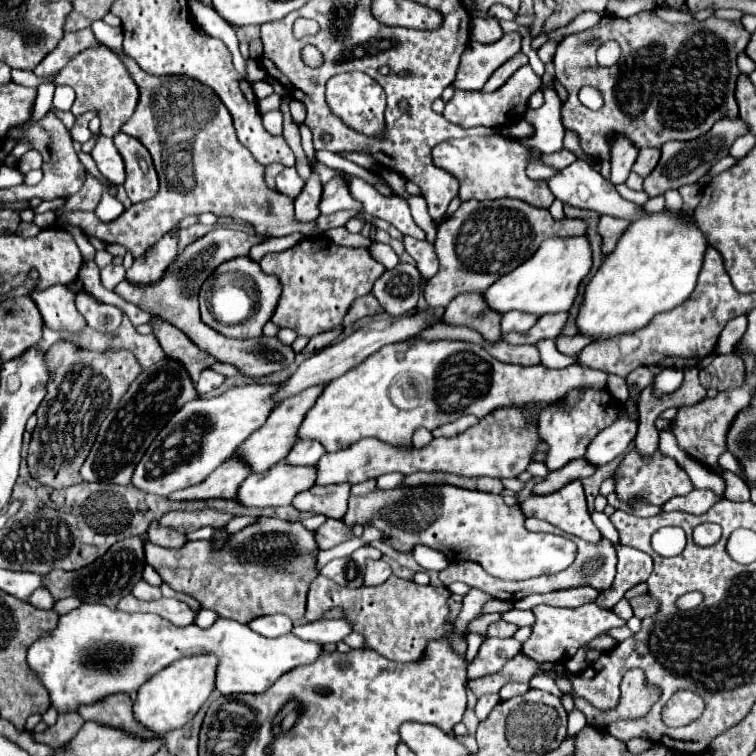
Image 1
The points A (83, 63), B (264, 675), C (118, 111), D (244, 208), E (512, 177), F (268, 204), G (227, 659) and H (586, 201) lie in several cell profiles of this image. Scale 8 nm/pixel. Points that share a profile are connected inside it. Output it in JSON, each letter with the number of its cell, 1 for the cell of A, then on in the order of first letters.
{"A":1,"B":2,"C":1,"D":3,"E":4,"F":3,"G":2,"H":5}

